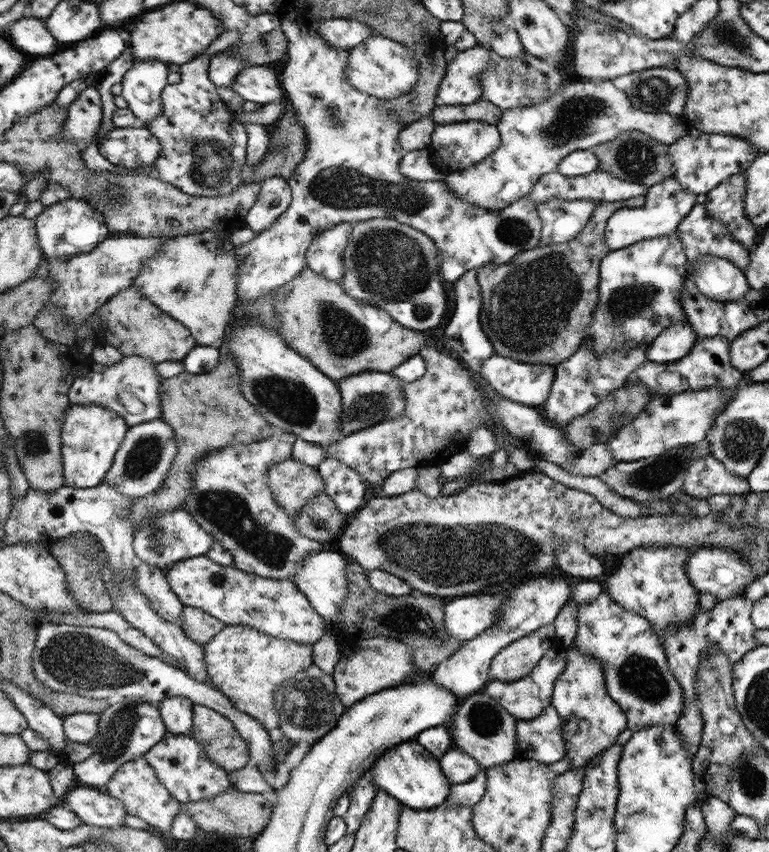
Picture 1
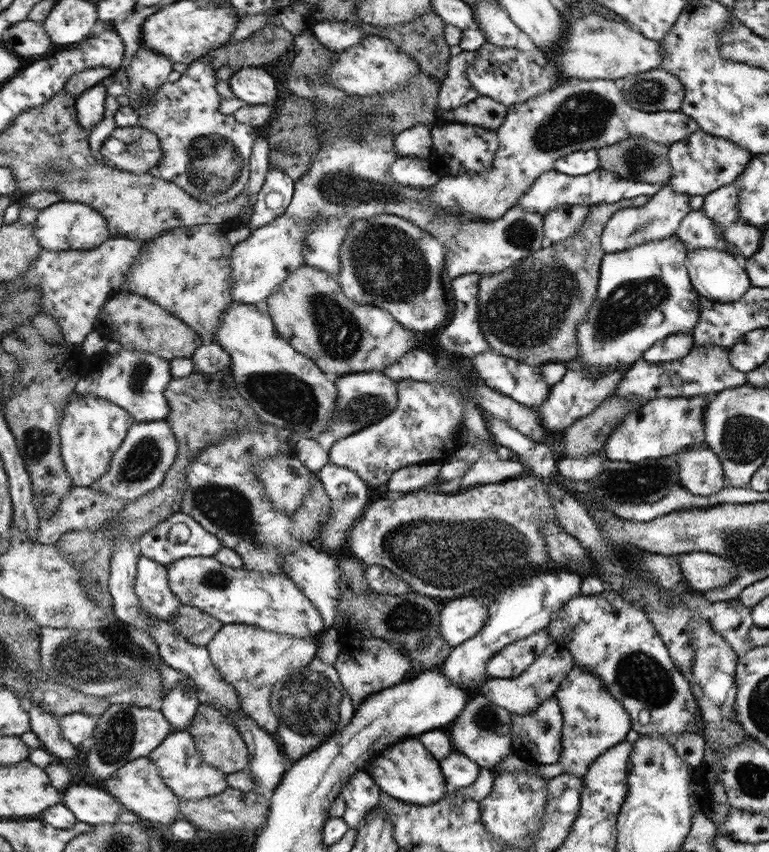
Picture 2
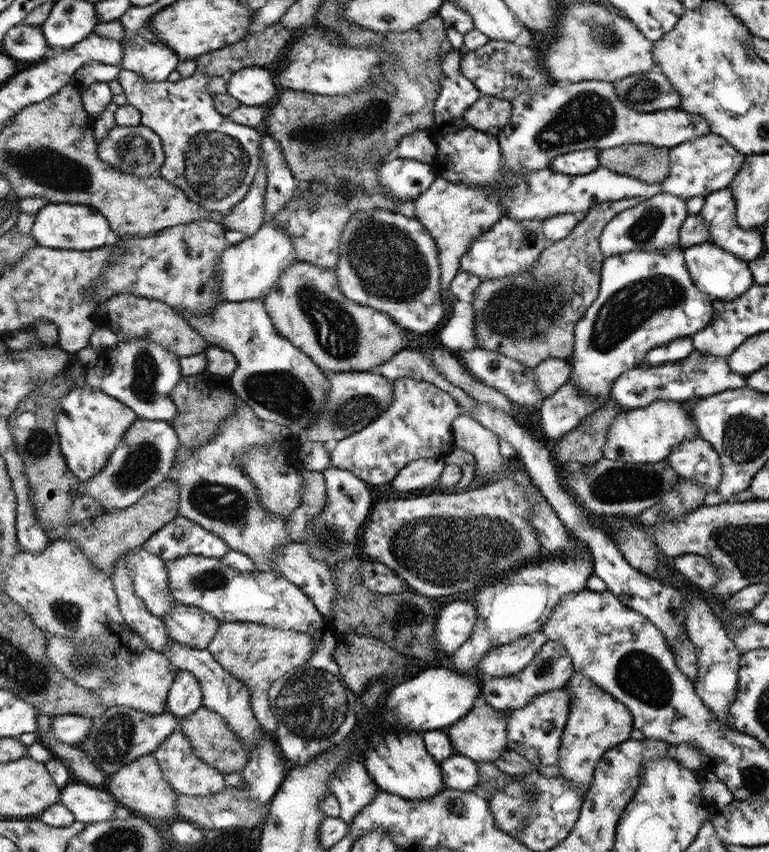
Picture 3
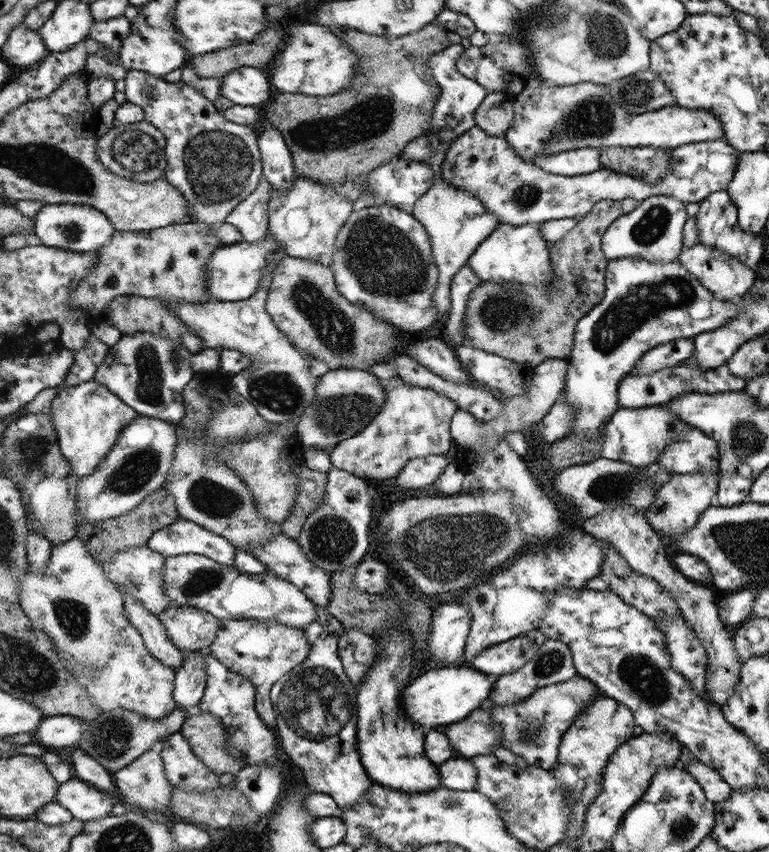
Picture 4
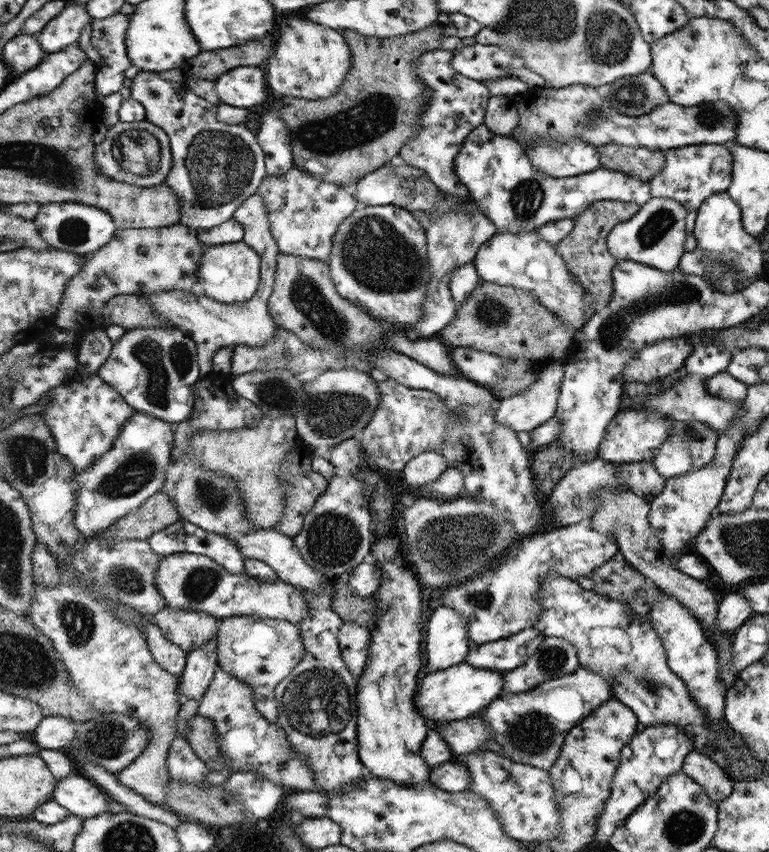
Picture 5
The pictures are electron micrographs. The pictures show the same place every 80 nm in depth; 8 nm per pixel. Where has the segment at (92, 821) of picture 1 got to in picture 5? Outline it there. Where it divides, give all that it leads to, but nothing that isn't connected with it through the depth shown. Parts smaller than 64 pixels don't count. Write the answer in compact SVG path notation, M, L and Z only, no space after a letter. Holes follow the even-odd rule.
M73 772L56 787L52 800L67 808L72 815L91 818L108 812L108 796L98 790L88 778Z

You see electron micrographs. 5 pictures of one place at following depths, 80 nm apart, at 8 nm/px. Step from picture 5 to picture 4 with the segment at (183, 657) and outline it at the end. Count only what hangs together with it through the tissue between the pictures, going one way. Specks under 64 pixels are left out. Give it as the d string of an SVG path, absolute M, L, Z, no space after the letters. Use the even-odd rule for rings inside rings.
M123 596L123 608L127 620L140 630L147 648L168 668L178 670L184 662L182 650L168 639L164 624L157 616L150 614L133 596Z

